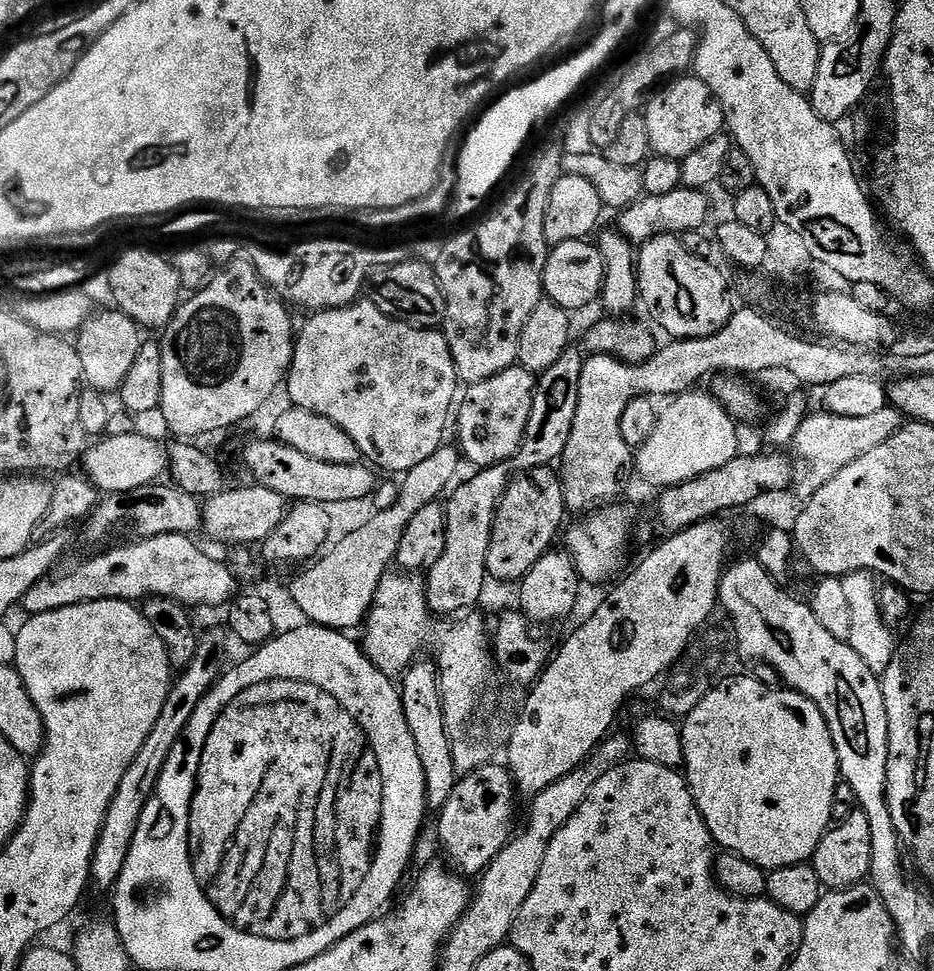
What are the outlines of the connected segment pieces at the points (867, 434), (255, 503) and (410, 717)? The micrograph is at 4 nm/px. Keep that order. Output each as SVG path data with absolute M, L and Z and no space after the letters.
M893 406L861 418L834 415L827 410L820 410L818 414L811 413L803 420L792 445L798 461L794 472L795 491L798 490L804 498L812 496L838 470L842 470L842 467L856 461L863 454L868 454L875 446L886 442L886 439L892 437L903 424L903 415Z
M229 487L217 496L207 497L203 505L203 534L220 544L232 544L231 546L259 545L267 536L274 534L274 530L278 530L278 522L282 522L288 513L289 501L284 500L282 494L274 494L274 490L251 487Z
M417 658L404 669L402 679L404 684L400 688L400 701L402 710L406 714L406 726L410 726L410 734L414 734L414 746L418 746L418 758L422 758L422 770L426 774L426 802L428 808L439 810L446 806L450 794L454 794L454 786L458 779L458 773L454 766L454 754L452 753L453 739L448 735L448 727L444 721L444 703L440 692L440 669L437 668L435 659Z

